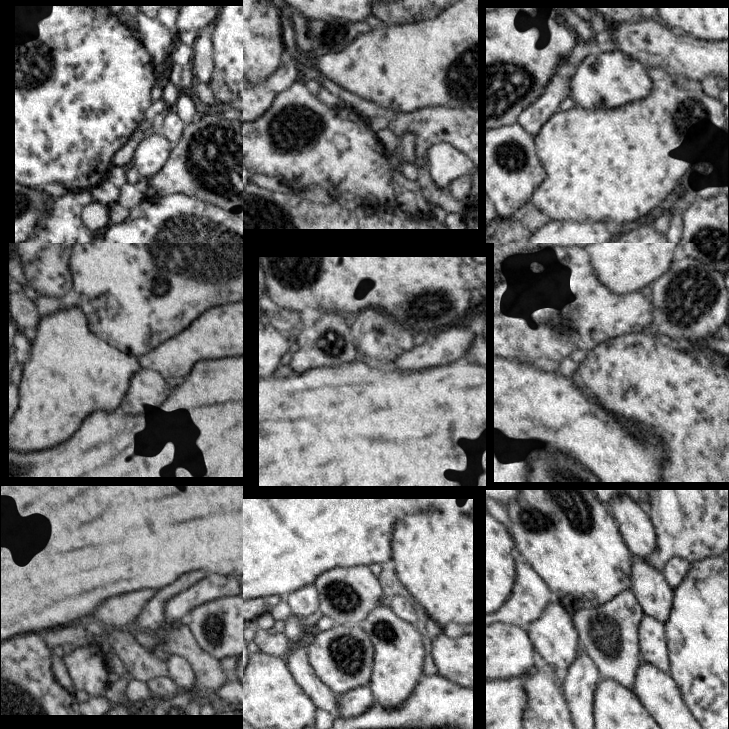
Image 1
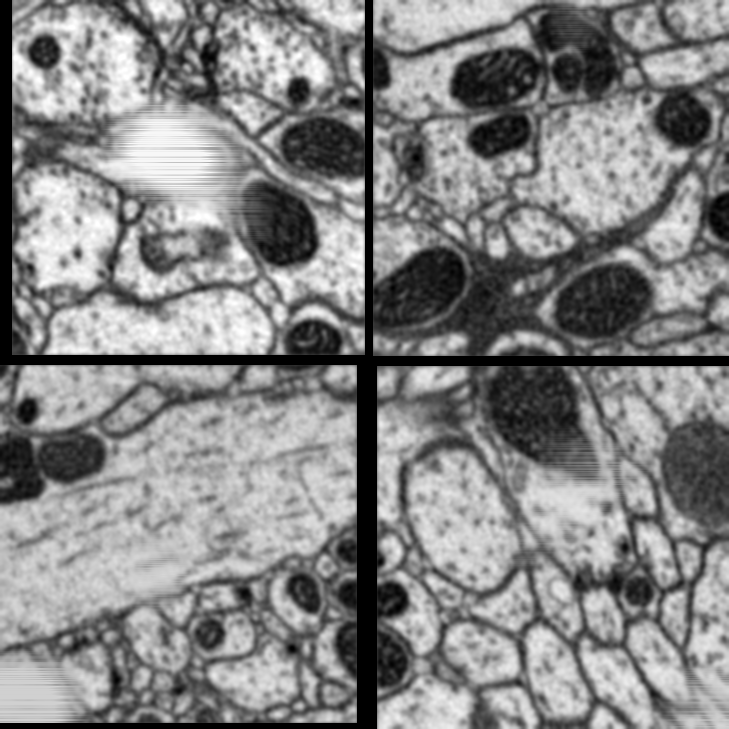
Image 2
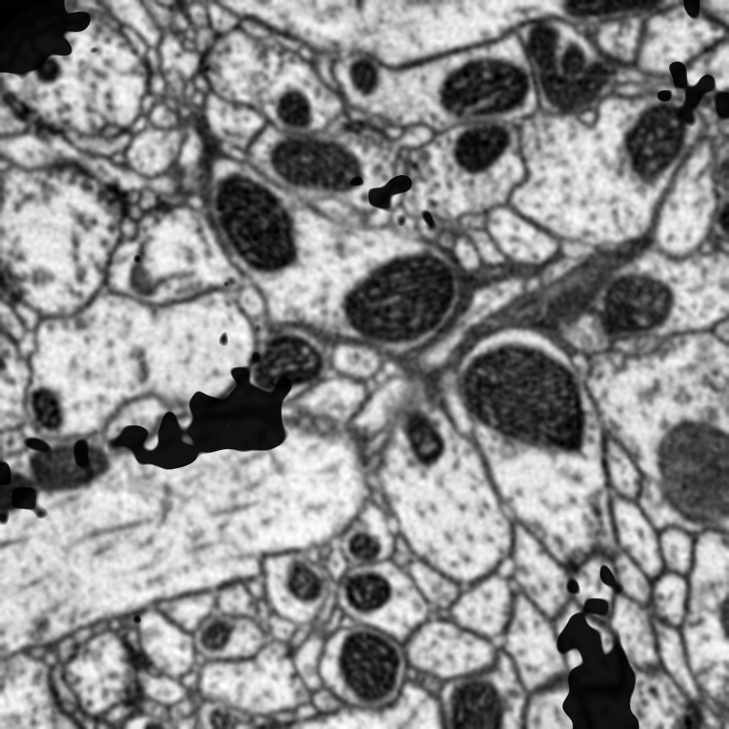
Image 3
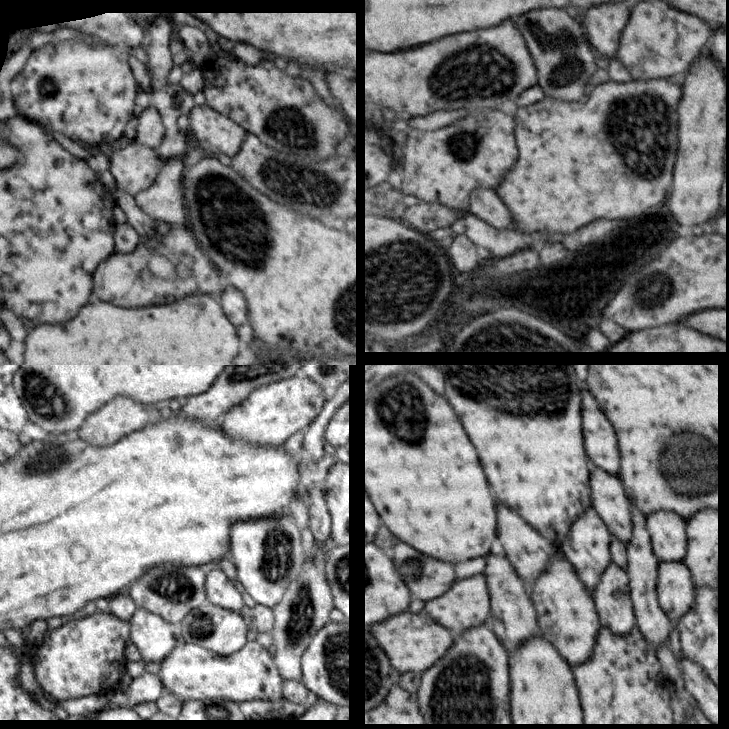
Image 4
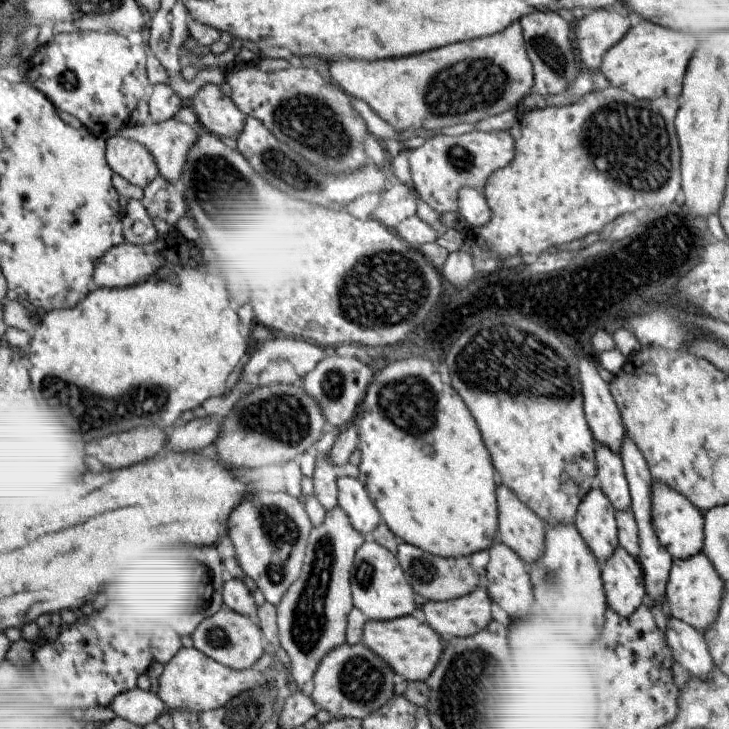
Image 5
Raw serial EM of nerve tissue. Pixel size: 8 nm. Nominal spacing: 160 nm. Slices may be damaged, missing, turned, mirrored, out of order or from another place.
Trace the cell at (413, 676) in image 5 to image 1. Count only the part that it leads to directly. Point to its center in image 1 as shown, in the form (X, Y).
(501, 651)

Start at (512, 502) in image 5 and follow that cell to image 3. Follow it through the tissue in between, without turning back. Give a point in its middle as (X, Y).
(545, 582)

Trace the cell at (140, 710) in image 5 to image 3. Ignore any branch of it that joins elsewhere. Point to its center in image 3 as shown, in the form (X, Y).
(166, 690)

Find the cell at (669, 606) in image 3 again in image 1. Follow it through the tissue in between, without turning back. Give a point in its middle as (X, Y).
(652, 641)

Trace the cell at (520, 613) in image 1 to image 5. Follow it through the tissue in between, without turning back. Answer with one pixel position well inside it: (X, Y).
(467, 616)

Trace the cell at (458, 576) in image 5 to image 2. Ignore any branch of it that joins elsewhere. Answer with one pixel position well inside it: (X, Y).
(452, 596)

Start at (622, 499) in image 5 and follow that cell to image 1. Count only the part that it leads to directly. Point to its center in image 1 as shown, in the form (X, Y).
(648, 586)

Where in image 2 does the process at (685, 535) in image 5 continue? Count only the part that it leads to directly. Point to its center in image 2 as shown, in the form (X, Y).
(689, 555)

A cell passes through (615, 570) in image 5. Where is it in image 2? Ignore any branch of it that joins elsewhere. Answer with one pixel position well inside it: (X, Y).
(663, 666)

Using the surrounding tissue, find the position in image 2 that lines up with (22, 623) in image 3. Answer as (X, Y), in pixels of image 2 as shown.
(14, 617)

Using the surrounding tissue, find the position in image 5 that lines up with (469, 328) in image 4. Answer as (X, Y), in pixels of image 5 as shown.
(472, 341)

